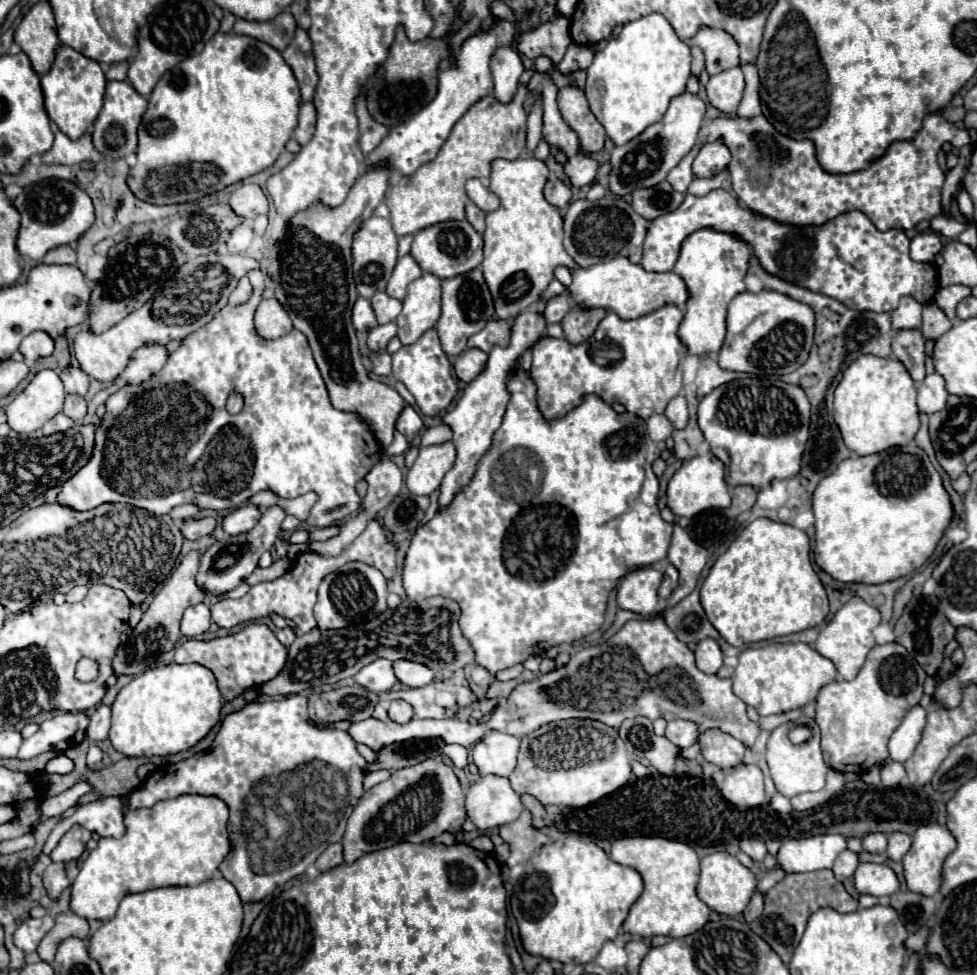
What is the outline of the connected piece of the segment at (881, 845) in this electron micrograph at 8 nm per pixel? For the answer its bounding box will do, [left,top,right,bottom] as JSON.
[863,834,887,854]

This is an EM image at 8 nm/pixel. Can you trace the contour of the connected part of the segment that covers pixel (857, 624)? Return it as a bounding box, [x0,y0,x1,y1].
[815,596,881,680]

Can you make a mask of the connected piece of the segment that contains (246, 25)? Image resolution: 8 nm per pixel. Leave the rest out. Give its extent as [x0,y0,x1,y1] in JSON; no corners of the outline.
[233,12,297,52]

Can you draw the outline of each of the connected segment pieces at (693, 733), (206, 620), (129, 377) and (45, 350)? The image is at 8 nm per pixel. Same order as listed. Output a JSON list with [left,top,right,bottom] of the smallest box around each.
[[665,720,699,748],[181,604,211,638],[119,346,169,384],[19,330,55,364]]

